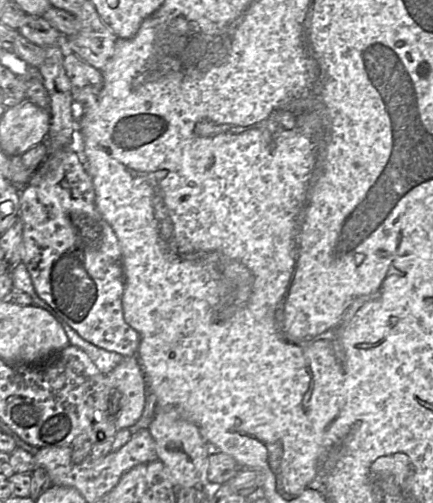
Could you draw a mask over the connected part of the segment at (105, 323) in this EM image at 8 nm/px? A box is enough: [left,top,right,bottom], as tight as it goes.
[20,147,140,356]

